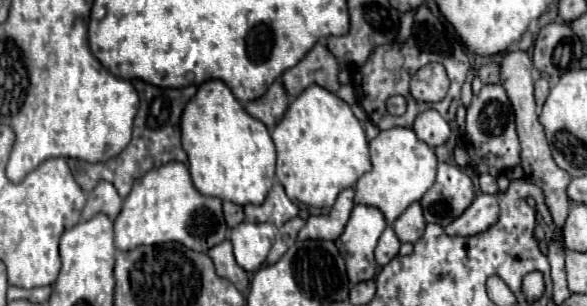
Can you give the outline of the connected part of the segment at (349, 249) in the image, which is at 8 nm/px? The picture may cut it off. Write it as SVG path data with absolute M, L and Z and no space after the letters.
M355 205L345 225L345 231L335 241L347 267L349 281L361 283L373 279L377 273L377 263L373 257L379 235L387 227L383 213L377 207Z

